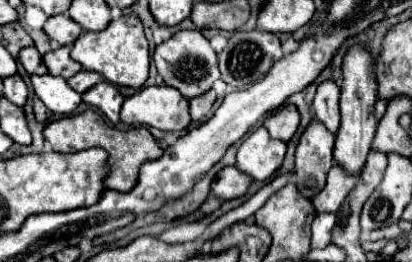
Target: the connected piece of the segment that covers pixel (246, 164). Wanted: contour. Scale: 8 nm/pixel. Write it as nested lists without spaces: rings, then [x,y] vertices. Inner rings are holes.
[[[260,127],[242,141],[236,167],[248,173],[254,181],[266,181],[282,167],[284,155],[286,143],[272,139],[266,127]]]

